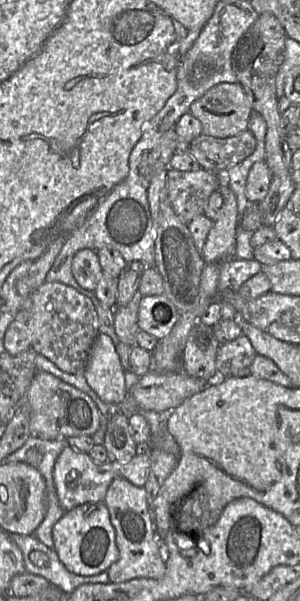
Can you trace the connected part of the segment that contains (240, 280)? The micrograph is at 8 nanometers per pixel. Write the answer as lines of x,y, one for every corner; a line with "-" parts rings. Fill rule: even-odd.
230,258
220,264
217,289
238,291
249,278
262,271
258,261

